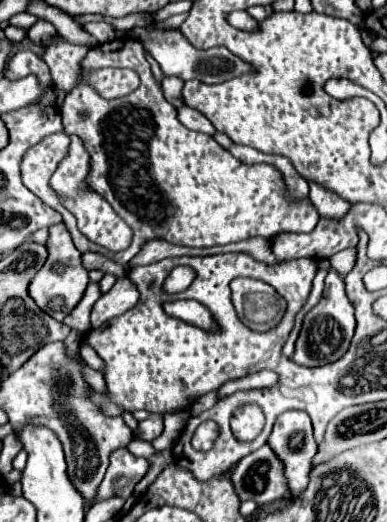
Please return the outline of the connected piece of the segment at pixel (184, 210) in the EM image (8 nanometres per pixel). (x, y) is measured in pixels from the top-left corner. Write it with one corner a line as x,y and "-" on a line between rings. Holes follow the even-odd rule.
114,39
114,41
102,43
102,45
98,45
98,47
88,51
88,55
84,57
82,67
84,69
100,69
100,67
134,69
140,75
140,87
138,87
138,91
130,93
124,99
106,101
100,95
94,95
94,91
90,87
80,85
78,89
68,93
64,103
62,103
60,113
62,113
64,131
48,135
38,145
34,145
22,159
22,181
24,181
24,185
32,193
36,193
46,205
50,205
52,209
56,209
62,215
62,221
68,227
68,231
72,235
72,241
74,241
74,245
76,245
76,249
80,253
86,253
86,251
102,253
104,257
126,265
134,255
140,253
142,245
146,241
152,241
152,239
162,239
164,237
164,241
174,243
174,245
212,247
212,245
224,245
224,243
248,239
248,237
254,237
254,235
262,235
266,239
272,239
274,235
284,233
284,231
296,231
296,233
304,231
306,233
306,231
314,229
314,225
317,225
320,215
315,207
312,203
306,205
306,199
290,199
288,197
288,189
286,189
284,177
276,167
242,165
238,159
234,159
230,155
230,151
220,147
214,139
210,139
204,133
186,129
176,119
176,109
164,99
160,85
152,77
150,63
146,61
146,53
144,53
140,41
136,41
136,39
-
78,109
86,109
86,117
84,119
78,115
-
72,133
76,133
84,141
88,141
86,145
88,145
90,157
92,157
92,171
90,171
90,175
92,175
90,179
92,181
90,181
90,185
110,205
114,205
114,211
118,213
118,217
124,219
130,225
130,229
134,229
132,245
128,249
120,251
120,253
112,253
112,251
88,241
76,229
74,215
68,209
62,207
58,195
51,187
48,187
48,179
52,177
52,173
56,171
60,161
66,157
66,149
70,145
70,137
68,135
72,135

